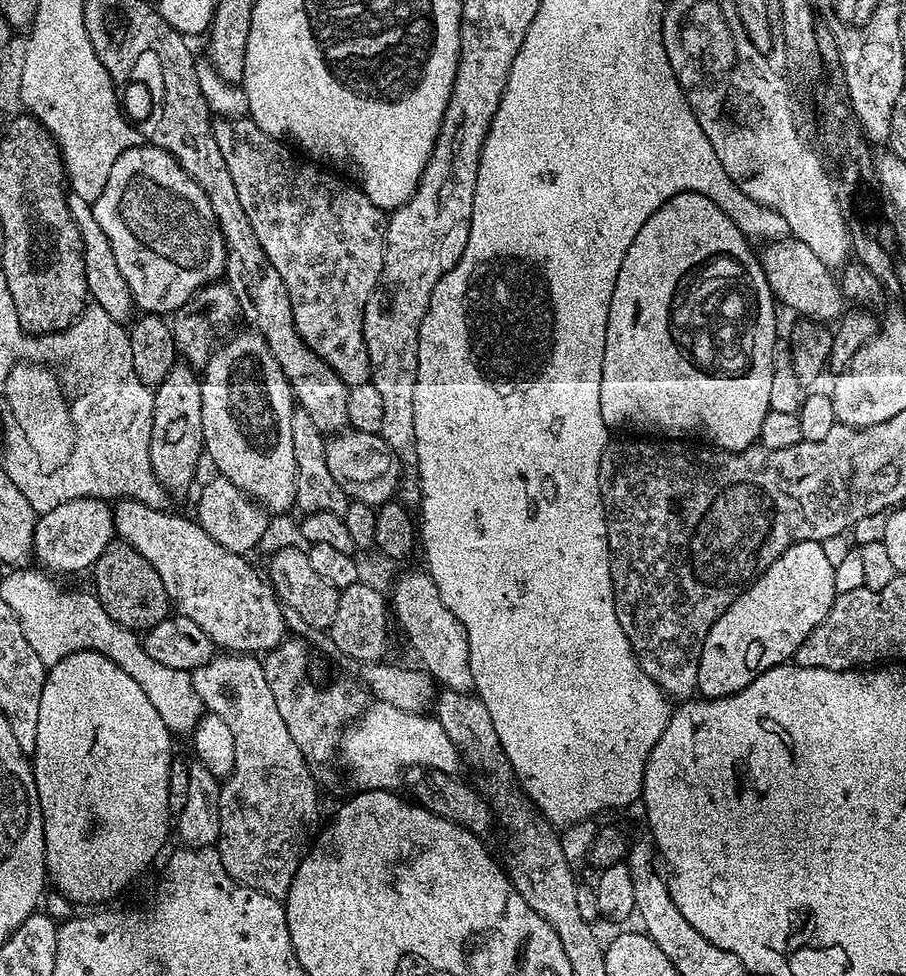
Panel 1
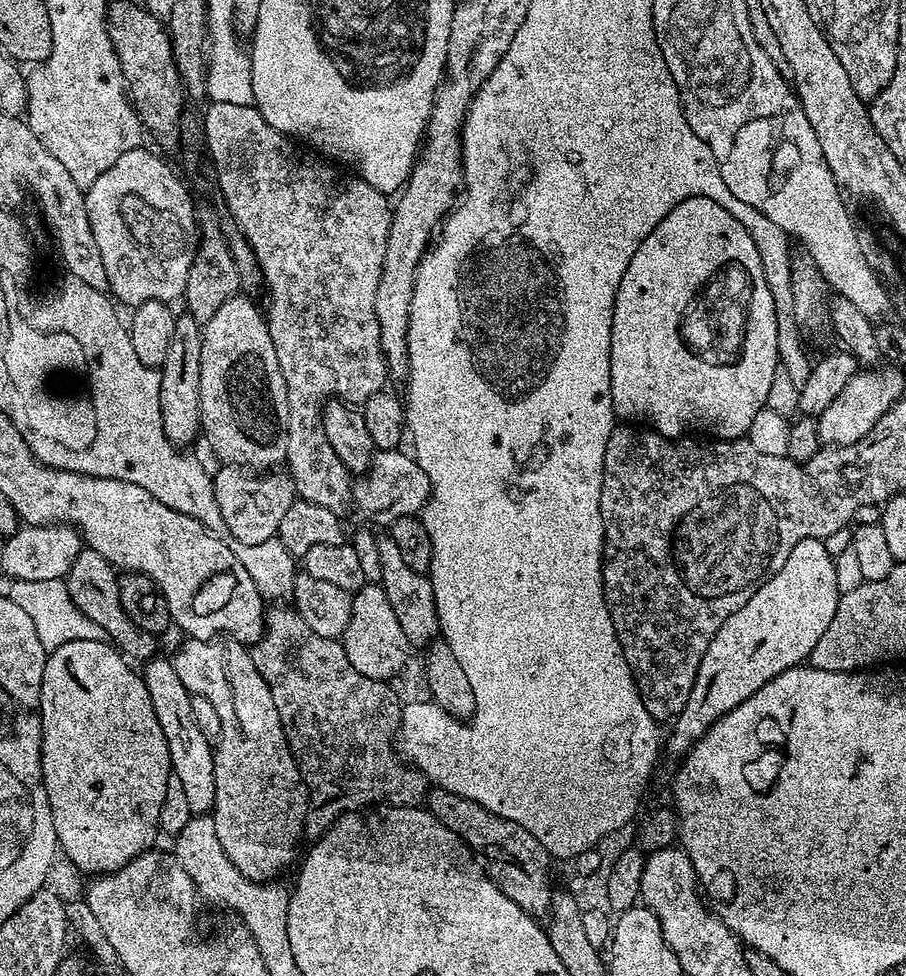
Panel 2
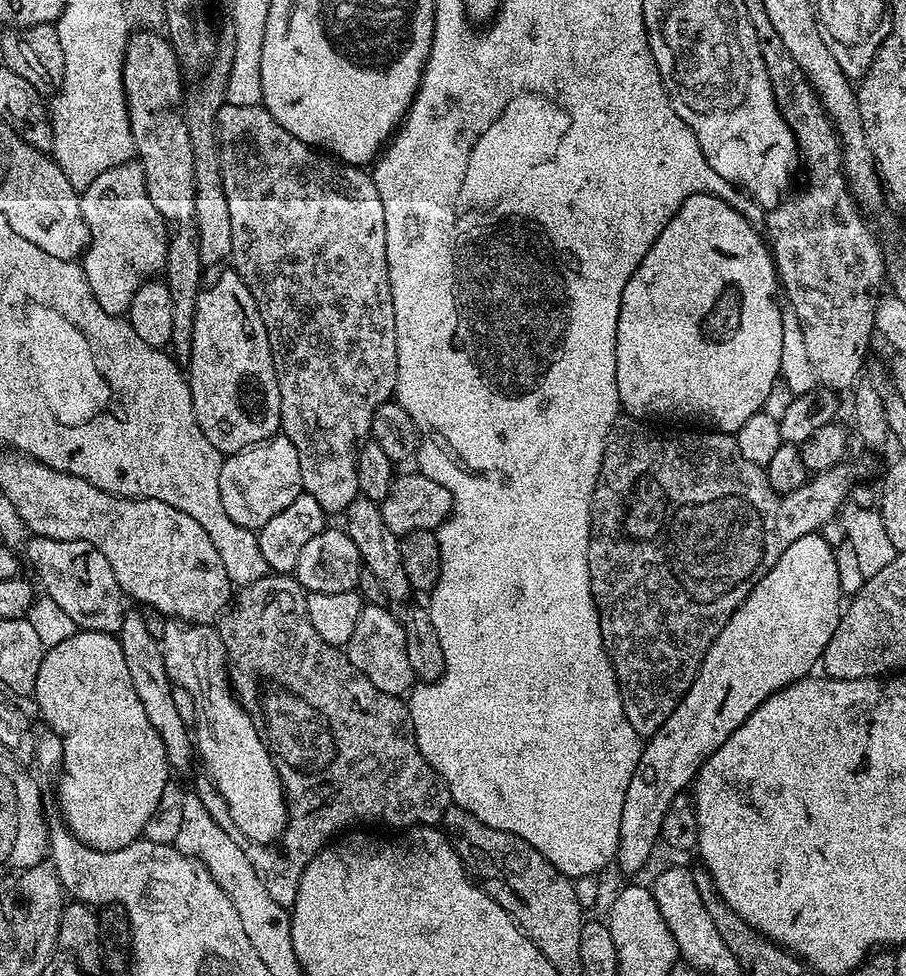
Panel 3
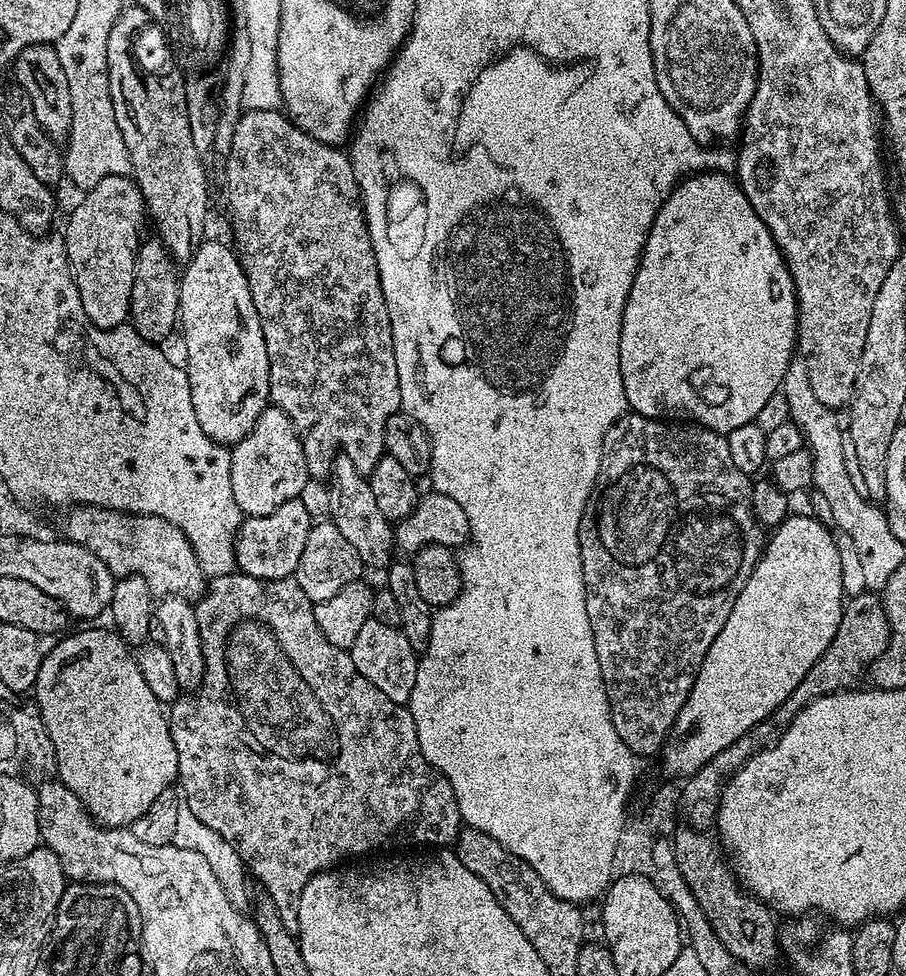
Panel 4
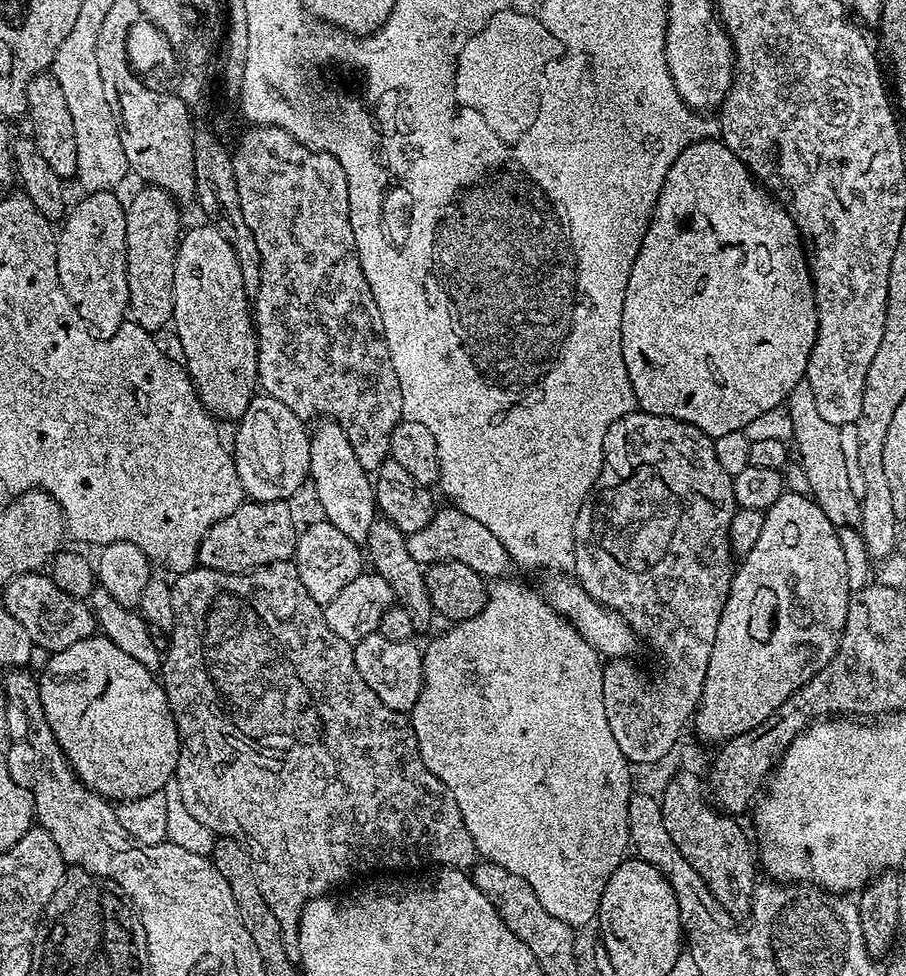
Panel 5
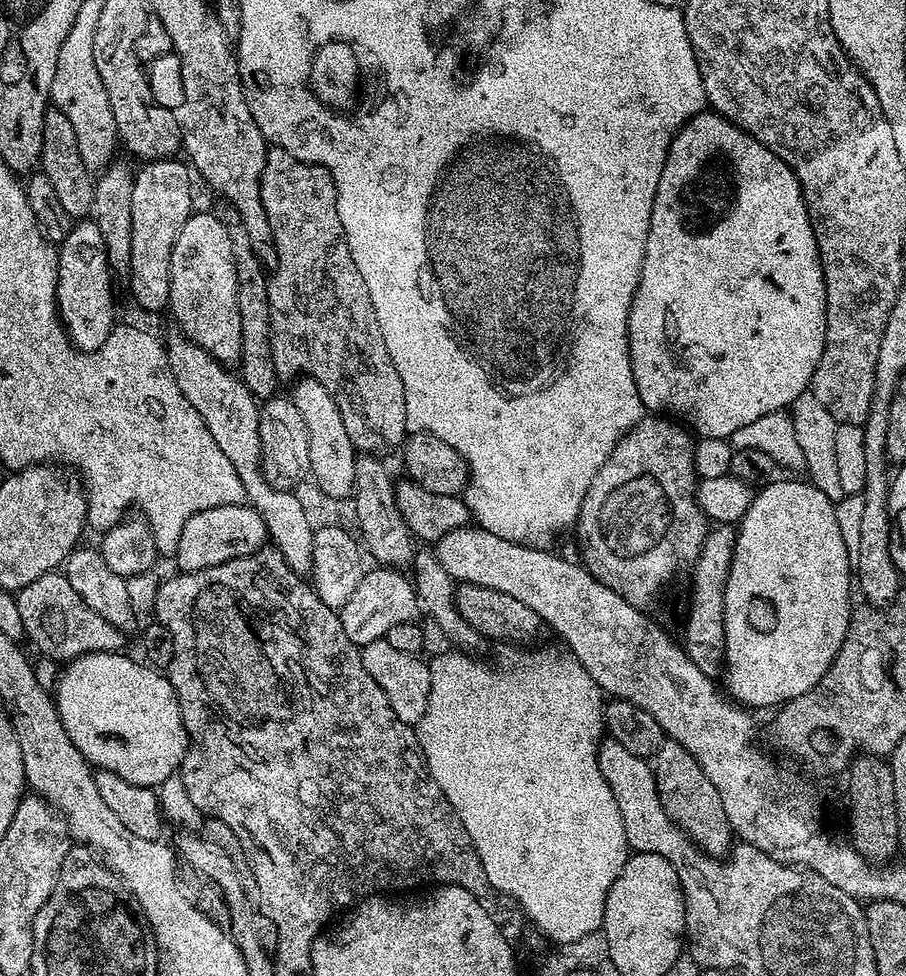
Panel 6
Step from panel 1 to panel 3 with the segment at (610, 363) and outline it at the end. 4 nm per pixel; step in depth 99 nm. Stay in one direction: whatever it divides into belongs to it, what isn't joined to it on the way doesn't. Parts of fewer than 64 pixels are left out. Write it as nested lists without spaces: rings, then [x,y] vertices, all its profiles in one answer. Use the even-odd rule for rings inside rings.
[[[694,194],[690,198],[686,198],[685,200],[682,200],[680,202],[680,207],[673,211],[670,222],[666,222],[664,224],[663,230],[656,233],[656,241],[654,242],[654,246],[650,246],[648,248],[648,253],[645,256],[640,257],[640,265],[638,266],[638,270],[634,270],[634,274],[630,274],[630,278],[624,281],[626,284],[626,290],[622,290],[622,306],[618,310],[618,334],[616,335],[616,381],[618,382],[618,398],[620,399],[621,409],[623,409],[623,411],[627,413],[627,415],[631,416],[633,420],[639,420],[641,422],[652,422],[648,420],[685,420],[685,422],[688,423],[685,425],[688,426],[703,426],[705,429],[714,432],[727,432],[729,434],[735,434],[738,432],[742,424],[746,422],[748,418],[750,418],[751,415],[754,415],[755,412],[759,412],[761,411],[761,409],[763,409],[766,398],[768,397],[768,395],[770,394],[770,390],[774,386],[774,382],[780,379],[780,363],[782,362],[782,334],[786,330],[786,324],[784,324],[783,314],[780,313],[781,301],[778,299],[776,263],[772,261],[772,253],[770,251],[769,245],[766,243],[765,237],[761,235],[761,233],[759,236],[759,234],[756,233],[759,232],[757,230],[757,225],[752,224],[742,214],[738,214],[738,210],[734,210],[729,201],[718,198],[717,196],[711,196],[710,194]],[[729,282],[740,284],[740,291],[746,298],[746,318],[744,319],[744,324],[742,326],[742,329],[740,329],[740,333],[738,333],[738,335],[736,336],[735,343],[728,345],[726,350],[707,350],[703,344],[698,342],[697,338],[697,334],[699,331],[698,325],[700,324],[700,316],[702,314],[702,307],[706,306],[712,301],[712,299],[715,297],[716,292],[720,292],[722,290],[723,283],[728,284]]]

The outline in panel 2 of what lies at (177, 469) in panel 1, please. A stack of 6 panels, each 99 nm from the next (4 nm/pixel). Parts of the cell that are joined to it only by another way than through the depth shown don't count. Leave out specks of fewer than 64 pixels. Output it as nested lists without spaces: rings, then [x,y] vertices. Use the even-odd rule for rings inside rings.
[[[187,314],[177,315],[176,321],[174,322],[174,335],[170,337],[170,347],[166,349],[166,358],[160,363],[159,369],[160,373],[160,405],[162,406],[162,430],[166,430],[166,438],[170,443],[177,446],[188,446],[195,436],[199,437],[201,435],[202,429],[200,426],[200,375],[202,374],[202,326],[201,323],[193,316]]]

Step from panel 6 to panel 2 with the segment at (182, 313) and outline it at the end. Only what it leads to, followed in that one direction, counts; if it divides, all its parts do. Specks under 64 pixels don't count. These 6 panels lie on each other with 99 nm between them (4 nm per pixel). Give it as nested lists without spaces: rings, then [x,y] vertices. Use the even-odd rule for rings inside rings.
[[[244,294],[231,296],[209,320],[202,324],[202,374],[200,375],[200,426],[203,439],[208,439],[212,452],[225,465],[245,470],[272,470],[283,465],[288,459],[288,407],[286,406],[286,382],[282,378],[282,370],[278,366],[278,354],[274,354],[274,342],[270,338],[268,322],[263,311],[260,312],[244,297]]]

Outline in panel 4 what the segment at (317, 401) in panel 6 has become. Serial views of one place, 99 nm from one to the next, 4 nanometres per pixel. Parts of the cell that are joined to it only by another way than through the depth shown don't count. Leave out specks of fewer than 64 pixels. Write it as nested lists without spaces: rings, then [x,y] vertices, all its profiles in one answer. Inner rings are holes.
[[[340,454],[333,459],[328,486],[328,508],[332,511],[330,523],[342,538],[346,538],[346,542],[350,542],[350,546],[358,550],[361,565],[387,569],[394,560],[394,528],[382,510],[378,510],[374,490],[370,490],[368,485],[368,476],[357,470],[349,456]]]

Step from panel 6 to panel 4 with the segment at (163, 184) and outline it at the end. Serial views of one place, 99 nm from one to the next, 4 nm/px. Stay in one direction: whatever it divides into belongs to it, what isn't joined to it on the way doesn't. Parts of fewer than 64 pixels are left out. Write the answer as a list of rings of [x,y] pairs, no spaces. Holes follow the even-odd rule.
[[[159,238],[145,239],[136,253],[136,273],[128,314],[132,329],[142,338],[153,342],[164,342],[168,335],[178,328],[180,318],[180,281],[178,268],[172,256]]]

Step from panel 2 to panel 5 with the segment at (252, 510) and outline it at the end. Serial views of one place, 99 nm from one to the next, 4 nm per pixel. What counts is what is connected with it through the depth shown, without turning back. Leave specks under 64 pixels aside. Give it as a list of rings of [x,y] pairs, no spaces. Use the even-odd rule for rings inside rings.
[[[257,394],[252,397],[252,407],[240,415],[236,428],[236,445],[231,445],[232,461],[236,464],[238,478],[244,487],[245,497],[249,501],[265,504],[275,500],[291,501],[291,496],[309,479],[307,467],[291,468],[288,463],[292,456],[300,452],[301,457],[310,454],[310,439],[292,440],[288,428],[292,432],[300,432],[305,421],[295,408],[286,406],[286,402],[278,402],[278,398]]]

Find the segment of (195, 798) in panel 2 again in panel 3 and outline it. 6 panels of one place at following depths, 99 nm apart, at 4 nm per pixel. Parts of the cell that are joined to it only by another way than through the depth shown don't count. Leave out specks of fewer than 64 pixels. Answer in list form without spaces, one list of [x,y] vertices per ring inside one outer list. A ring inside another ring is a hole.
[[[125,611],[118,639],[122,646],[122,658],[126,658],[126,666],[130,670],[130,682],[134,682],[134,690],[142,702],[142,710],[146,710],[150,726],[158,730],[162,746],[166,746],[169,769],[186,771],[192,764],[192,756],[194,760],[194,736],[190,731],[189,721],[188,724],[184,721],[184,716],[176,705],[177,693],[164,665],[164,649],[158,637],[150,634],[145,613]]]

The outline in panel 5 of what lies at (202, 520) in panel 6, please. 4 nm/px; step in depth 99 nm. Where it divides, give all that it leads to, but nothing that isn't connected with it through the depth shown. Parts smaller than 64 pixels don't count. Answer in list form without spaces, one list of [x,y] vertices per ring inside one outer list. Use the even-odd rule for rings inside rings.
[[[283,500],[274,502],[245,502],[225,520],[220,520],[202,538],[199,563],[205,568],[223,572],[251,572],[279,560],[292,560],[296,554],[298,527],[289,505]]]

